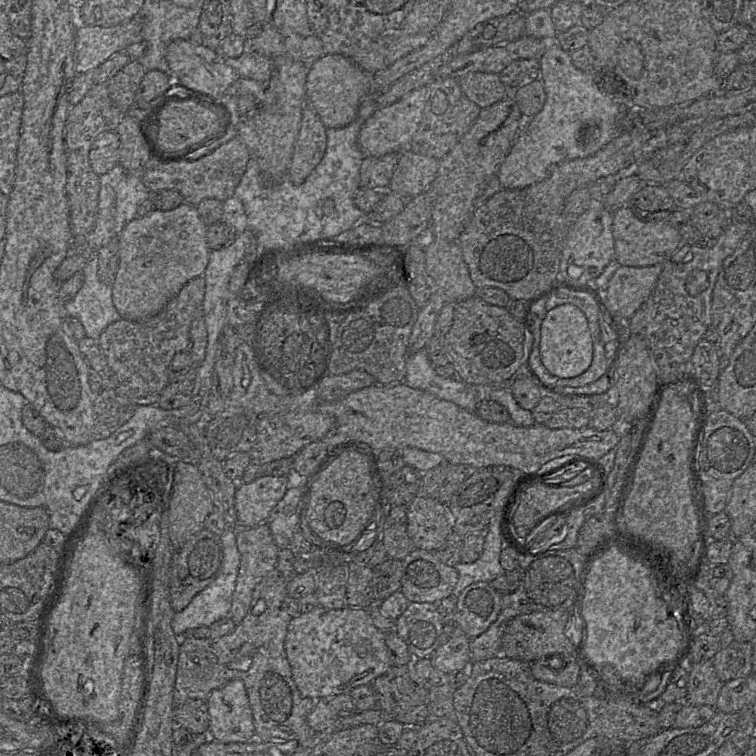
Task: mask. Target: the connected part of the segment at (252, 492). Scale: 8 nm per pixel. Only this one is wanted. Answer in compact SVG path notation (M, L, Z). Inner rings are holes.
M264 475L250 483L238 483L235 492L236 530L265 523L292 483L292 476L272 475Z

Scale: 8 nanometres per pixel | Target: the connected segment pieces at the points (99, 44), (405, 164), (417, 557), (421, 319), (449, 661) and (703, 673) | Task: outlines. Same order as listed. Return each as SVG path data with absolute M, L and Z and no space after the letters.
M139 13L136 17L111 27L79 25L75 33L75 72L85 73L103 64L107 59L119 52L125 52L126 48L141 38L141 21Z
M409 149L400 153L387 191L412 199L425 191L438 173L439 160Z
M414 548L403 560L400 591L414 603L435 603L452 595L458 581L454 566L441 562L432 551Z
M433 291L427 304L420 308L408 340L409 355L423 349L434 335L434 327L445 301L438 291Z
M456 627L446 644L440 645L429 657L432 665L448 675L467 670L471 665L470 639Z
M710 660L689 664L688 692L684 704L715 707L724 682Z

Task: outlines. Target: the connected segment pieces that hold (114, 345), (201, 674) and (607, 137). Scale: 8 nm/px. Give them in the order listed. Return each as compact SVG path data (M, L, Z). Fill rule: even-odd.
M203 275L188 281L156 315L130 321L121 318L108 325L98 338L101 352L118 379L117 393L136 405L158 405L162 390L169 384L168 367L176 353L189 348L190 327L205 294Z
M275 568L271 571L267 576L265 576L255 587L253 591L253 599L251 601L249 610L243 620L235 627L234 631L230 634L225 636L211 639L211 638L193 638L193 637L180 637L180 649L179 649L179 657L178 657L178 664L177 664L177 672L176 672L176 679L174 684L174 691L173 691L173 709L180 707L183 705L187 700L207 700L210 693L222 686L224 686L227 682L233 679L240 679L243 681L248 700L251 706L253 719L254 719L254 727L255 727L255 738L256 740L262 742L273 742L273 741L306 741L311 737L313 733L316 733L307 723L307 717L310 712L313 710L315 706L315 699L303 697L299 690L297 689L295 682L292 677L291 666L287 659L287 654L285 650L285 638L287 634L287 629L290 621L299 614L298 609L298 600L291 598L287 592L287 579L285 579L281 573Z
M556 41L538 58L540 64L540 81L542 82L546 100L543 108L531 119L526 119L513 146L499 167L497 177L505 189L521 189L544 180L551 167L564 161L585 158L597 153L619 133L619 118L628 109L624 104L612 99L603 91L593 73L576 68L571 54L563 50Z

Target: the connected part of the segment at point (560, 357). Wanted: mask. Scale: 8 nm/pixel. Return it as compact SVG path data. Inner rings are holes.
M572 304L554 307L545 315L541 324L540 358L546 370L558 378L574 378L591 365L593 343L584 313Z

